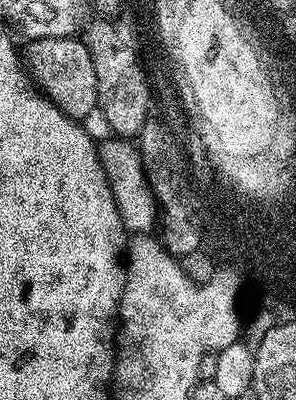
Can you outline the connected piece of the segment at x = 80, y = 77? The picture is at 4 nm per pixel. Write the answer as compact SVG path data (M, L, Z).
M83 38L34 39L31 40L30 47L32 47L30 74L36 86L52 100L59 111L64 111L70 119L84 121L91 111L97 110L98 77L94 77L94 61Z

